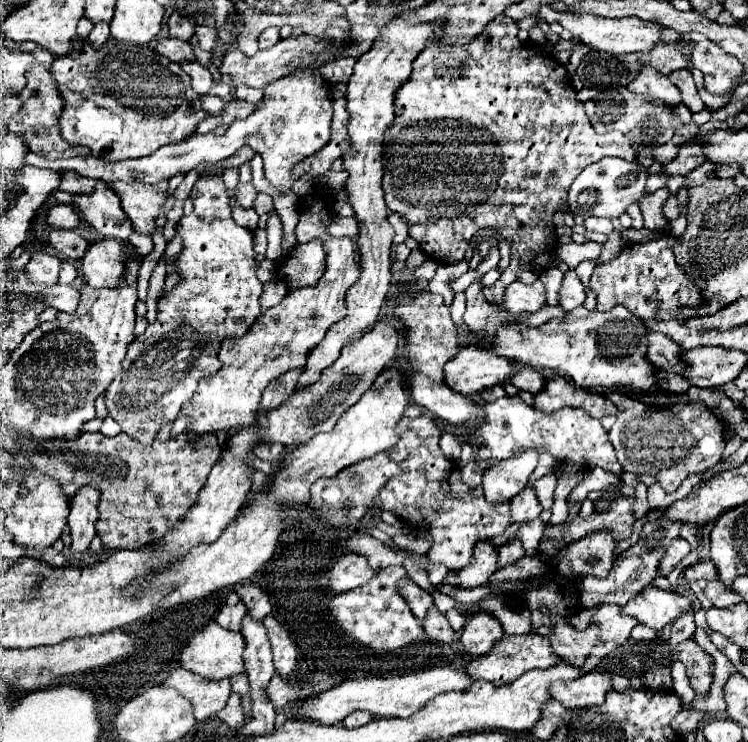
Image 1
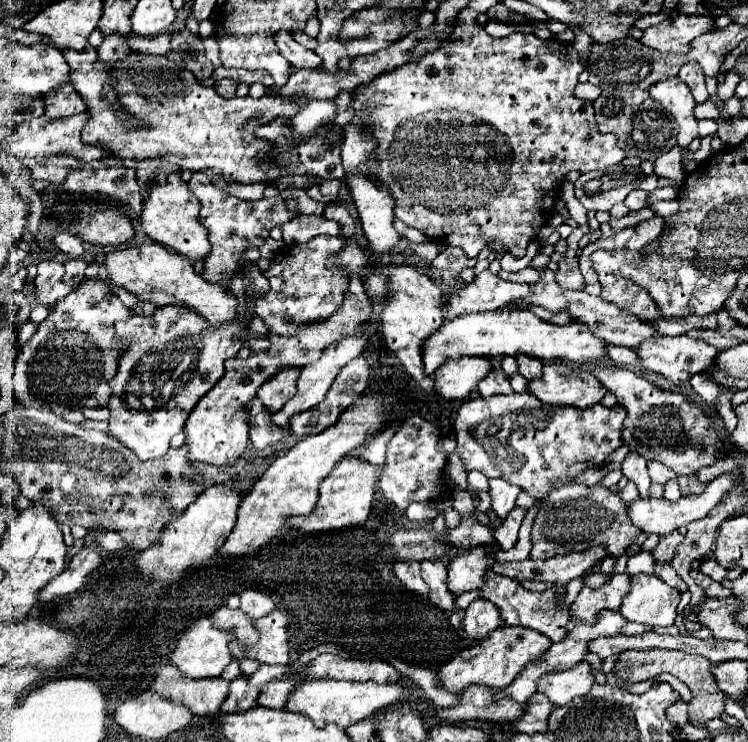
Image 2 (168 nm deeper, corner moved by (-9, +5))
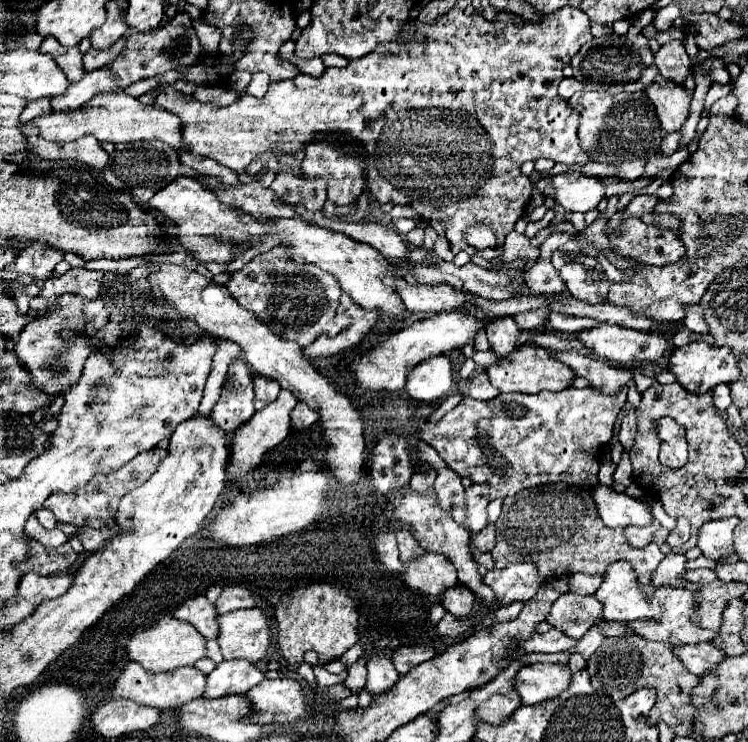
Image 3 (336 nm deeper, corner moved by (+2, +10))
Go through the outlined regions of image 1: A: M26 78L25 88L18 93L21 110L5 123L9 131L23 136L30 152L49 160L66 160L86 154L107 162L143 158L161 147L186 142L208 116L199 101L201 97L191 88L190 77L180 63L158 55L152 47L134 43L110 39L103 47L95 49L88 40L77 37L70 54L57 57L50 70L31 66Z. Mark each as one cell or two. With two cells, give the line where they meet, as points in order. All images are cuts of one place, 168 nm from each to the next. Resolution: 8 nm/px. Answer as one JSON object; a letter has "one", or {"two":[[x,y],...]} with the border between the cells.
{"A":{"two":[[50,70],[63,100],[58,119],[61,135],[71,144],[84,146],[90,153]]}}

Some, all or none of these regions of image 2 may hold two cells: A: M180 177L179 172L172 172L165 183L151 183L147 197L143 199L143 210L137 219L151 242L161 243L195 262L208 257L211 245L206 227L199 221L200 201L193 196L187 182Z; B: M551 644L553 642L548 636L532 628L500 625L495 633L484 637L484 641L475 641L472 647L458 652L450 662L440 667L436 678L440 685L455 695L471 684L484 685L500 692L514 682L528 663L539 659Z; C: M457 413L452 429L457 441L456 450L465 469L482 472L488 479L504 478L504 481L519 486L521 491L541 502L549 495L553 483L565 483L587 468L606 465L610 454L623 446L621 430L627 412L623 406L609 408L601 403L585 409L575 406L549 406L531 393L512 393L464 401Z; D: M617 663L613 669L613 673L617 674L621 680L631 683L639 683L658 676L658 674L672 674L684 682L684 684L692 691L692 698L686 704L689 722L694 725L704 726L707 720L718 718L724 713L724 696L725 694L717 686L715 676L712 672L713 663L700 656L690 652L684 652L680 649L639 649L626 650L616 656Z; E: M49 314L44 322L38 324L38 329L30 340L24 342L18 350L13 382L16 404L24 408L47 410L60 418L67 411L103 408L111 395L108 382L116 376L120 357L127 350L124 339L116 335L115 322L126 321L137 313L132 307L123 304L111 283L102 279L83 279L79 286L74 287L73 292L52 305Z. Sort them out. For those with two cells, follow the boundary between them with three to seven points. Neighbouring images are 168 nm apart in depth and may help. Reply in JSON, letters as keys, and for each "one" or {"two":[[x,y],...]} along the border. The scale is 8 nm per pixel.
{"A":"one","B":"one","C":"one","D":"one","E":"one"}

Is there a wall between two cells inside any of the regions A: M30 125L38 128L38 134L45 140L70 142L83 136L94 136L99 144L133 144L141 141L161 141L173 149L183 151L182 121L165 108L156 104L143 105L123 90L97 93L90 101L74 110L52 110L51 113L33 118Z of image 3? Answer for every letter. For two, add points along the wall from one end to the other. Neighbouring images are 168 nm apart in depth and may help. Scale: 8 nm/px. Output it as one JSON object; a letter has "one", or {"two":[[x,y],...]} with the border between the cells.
{"A":"one"}

